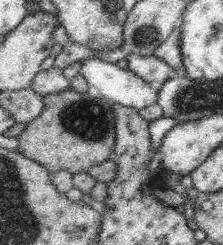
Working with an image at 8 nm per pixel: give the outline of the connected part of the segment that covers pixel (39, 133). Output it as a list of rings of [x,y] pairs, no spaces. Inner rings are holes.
[[[72,89],[43,95],[43,112],[26,124],[17,137],[20,152],[41,163],[49,174],[61,169],[71,173],[87,172],[93,165],[112,157],[116,144],[115,112],[111,104],[95,92],[79,94]]]

